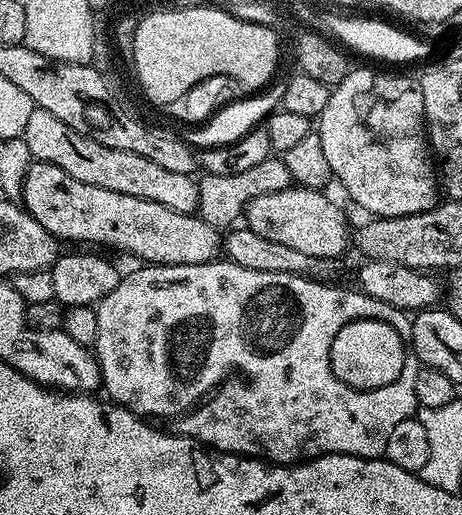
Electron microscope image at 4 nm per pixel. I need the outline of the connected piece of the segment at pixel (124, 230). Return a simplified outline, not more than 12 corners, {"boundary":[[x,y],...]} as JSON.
{"boundary":[[41,160],[22,207],[61,242],[208,264],[221,229]]}

